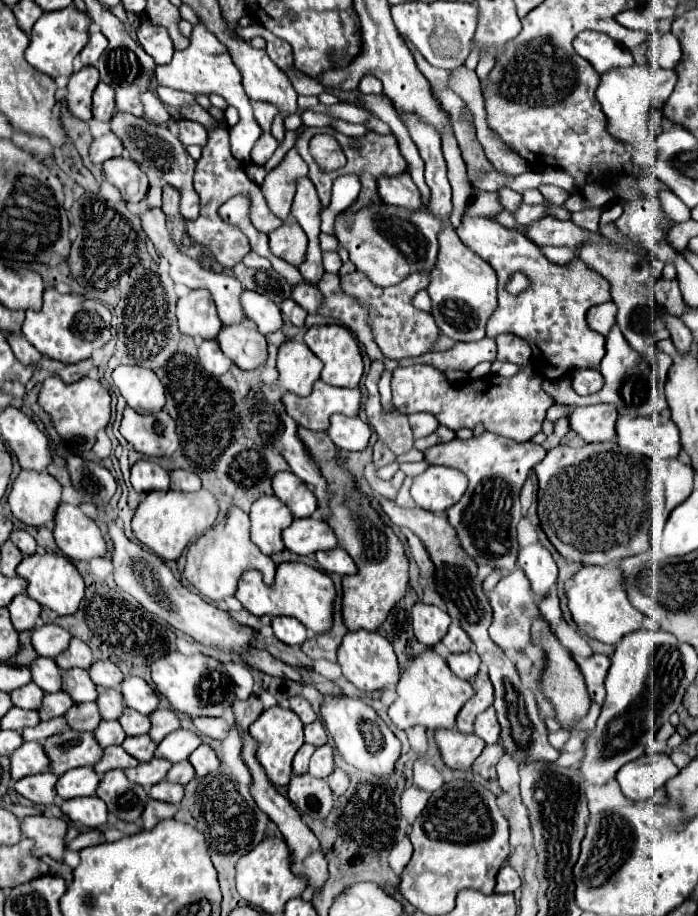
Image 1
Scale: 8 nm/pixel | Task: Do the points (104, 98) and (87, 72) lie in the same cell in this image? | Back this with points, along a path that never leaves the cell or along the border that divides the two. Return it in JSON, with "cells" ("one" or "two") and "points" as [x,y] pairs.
{"cells":"two","points":[[93,117],[91,110],[92,95],[93,92],[96,90],[96,85],[98,85],[99,82]]}

